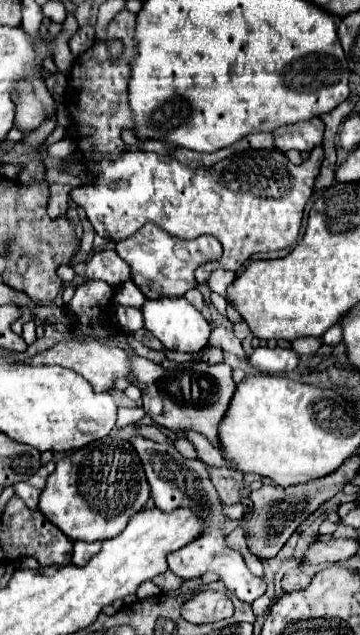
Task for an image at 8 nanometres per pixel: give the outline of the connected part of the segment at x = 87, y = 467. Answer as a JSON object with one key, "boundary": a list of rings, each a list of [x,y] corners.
{"boundary":[[[105,437],[101,441],[93,441],[89,445],[85,445],[83,449],[77,449],[75,453],[63,457],[55,471],[49,475],[47,485],[41,493],[39,499],[39,509],[41,513],[45,513],[45,517],[57,525],[69,539],[77,541],[105,541],[111,537],[117,537],[131,515],[135,515],[137,511],[141,511],[145,507],[145,503],[151,497],[151,489],[141,465],[141,459],[135,451],[135,447],[121,439],[121,437]]]}

